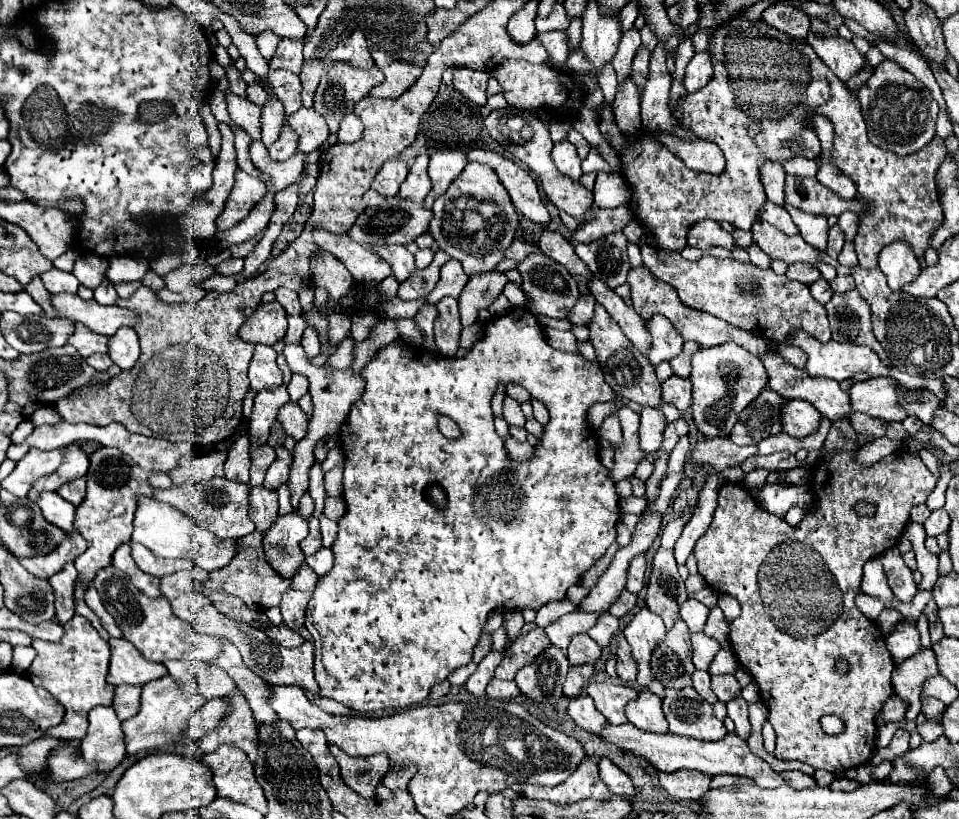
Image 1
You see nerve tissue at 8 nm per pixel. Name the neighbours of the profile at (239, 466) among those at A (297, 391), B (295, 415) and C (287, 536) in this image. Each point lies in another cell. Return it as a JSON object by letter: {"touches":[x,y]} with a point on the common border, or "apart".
{"A":"apart","B":"apart","C":"apart"}

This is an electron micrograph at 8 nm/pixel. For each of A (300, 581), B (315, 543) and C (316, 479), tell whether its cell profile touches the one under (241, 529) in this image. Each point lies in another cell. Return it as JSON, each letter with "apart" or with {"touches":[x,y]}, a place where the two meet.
{"A":"apart","B":"apart","C":"apart"}

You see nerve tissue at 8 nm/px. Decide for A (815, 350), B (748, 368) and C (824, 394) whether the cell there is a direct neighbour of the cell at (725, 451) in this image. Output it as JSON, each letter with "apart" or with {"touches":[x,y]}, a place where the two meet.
{"A":"apart","B":{"touches":[714,437]},"C":"apart"}

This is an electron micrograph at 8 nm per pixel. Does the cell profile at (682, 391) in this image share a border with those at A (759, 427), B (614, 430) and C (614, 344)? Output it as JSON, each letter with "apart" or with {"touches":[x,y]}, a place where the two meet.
{"A":"apart","B":"apart","C":{"touches":[660,392]}}

